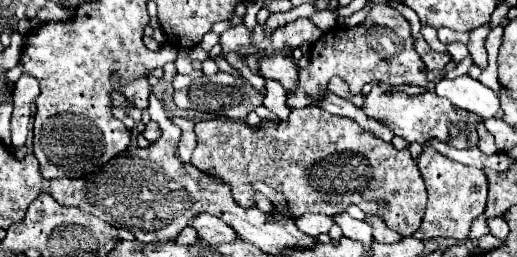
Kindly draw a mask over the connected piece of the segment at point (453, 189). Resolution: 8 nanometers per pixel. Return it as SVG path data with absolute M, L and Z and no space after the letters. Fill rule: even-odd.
M424 148L424 152L420 154L416 162L426 182L428 204L426 204L422 226L414 232L414 238L428 240L436 236L448 236L456 240L468 240L472 222L480 214L484 214L484 208L486 208L488 182L486 182L484 172L472 166L464 166L460 162L452 162L446 156L432 152L432 148Z

